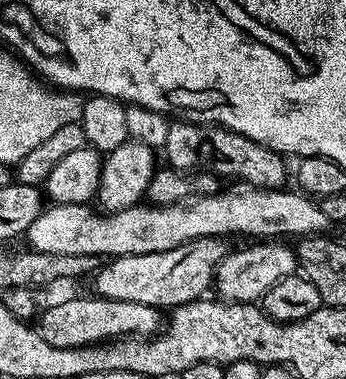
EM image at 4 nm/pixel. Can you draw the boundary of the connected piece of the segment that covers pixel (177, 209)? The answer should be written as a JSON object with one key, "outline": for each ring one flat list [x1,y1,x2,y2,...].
{"outline":[[238,186,239,188,231,188,228,192,209,192,213,190,207,190,204,196,199,196,196,200,193,198,188,199,186,202,180,202,175,204,160,204,158,206,152,206,147,202,136,202,131,205,130,208,123,208,120,212,107,212,98,216,97,213,91,209,91,206,87,204,57,204,52,203,50,206,44,207,40,216,31,226,29,226,25,233,25,240,28,240,30,251,40,252,41,254,65,254,66,256,90,256,92,258,98,258,98,256,107,256,103,258,114,258,116,256,131,256,136,252,136,245,131,244,115,244,115,240,140,240,140,245,154,246,158,251,164,252,169,250,173,246,183,244,186,240,196,240,198,236,217,236,220,238,230,237,230,232,236,232,239,236,251,236,247,238,291,238,287,236,299,236,298,238,310,238,316,234,322,233,324,229,328,227,328,220,323,216,319,209,318,203,311,196,304,194,299,190,294,192,287,192,283,188,252,188,250,186]]}

